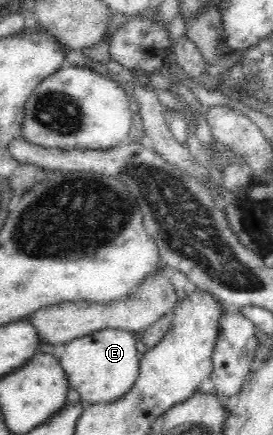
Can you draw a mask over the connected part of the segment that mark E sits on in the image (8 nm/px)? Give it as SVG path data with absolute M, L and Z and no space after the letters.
M107 328L65 342L64 353L57 360L67 377L68 386L77 390L81 401L89 405L113 402L131 388L139 374L137 346L132 332Z

